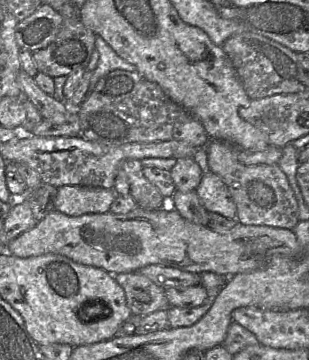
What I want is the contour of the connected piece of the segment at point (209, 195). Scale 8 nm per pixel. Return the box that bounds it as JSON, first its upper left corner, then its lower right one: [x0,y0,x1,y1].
[195,171,237,219]

